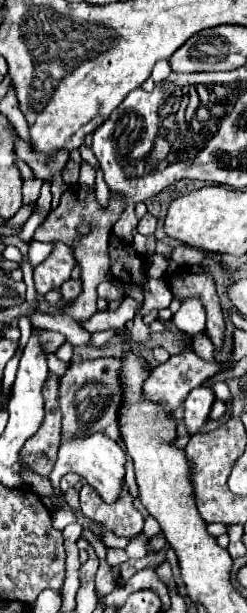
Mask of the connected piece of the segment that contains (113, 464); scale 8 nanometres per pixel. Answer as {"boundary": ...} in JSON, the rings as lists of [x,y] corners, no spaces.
{"boundary":[[[95,432],[91,436],[75,436],[75,438],[67,438],[61,442],[59,446],[59,458],[55,462],[55,468],[49,476],[53,488],[57,494],[61,494],[59,490],[59,480],[65,474],[79,474],[87,480],[87,484],[91,484],[99,496],[103,496],[103,500],[113,502],[121,490],[121,482],[125,478],[125,452],[121,450],[121,446],[111,440],[109,436],[103,436],[103,432]]]}

